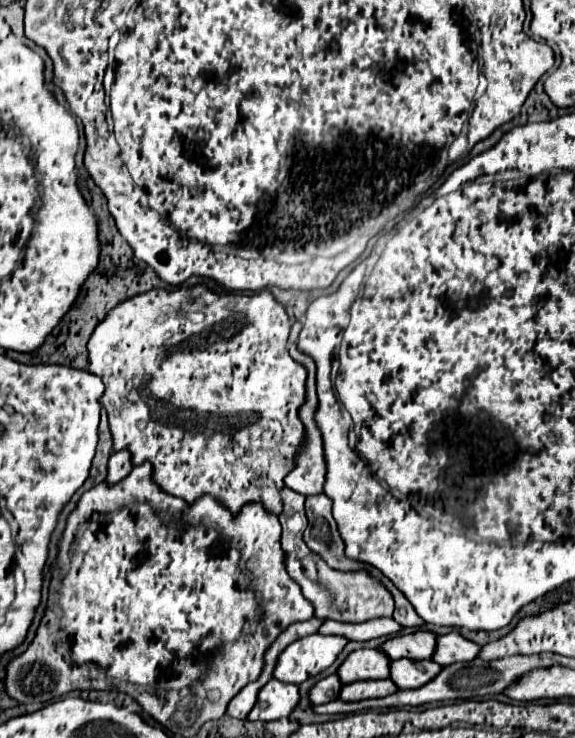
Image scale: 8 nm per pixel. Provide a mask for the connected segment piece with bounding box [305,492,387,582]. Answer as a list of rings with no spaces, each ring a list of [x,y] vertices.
[[[321,492],[321,494],[313,494],[305,498],[305,512],[309,518],[309,526],[305,530],[305,542],[307,546],[319,554],[331,568],[335,570],[369,570],[371,576],[379,578],[381,582],[387,580],[381,576],[381,572],[369,564],[351,560],[345,556],[343,552],[343,540],[337,532],[335,520],[331,516],[331,498]]]

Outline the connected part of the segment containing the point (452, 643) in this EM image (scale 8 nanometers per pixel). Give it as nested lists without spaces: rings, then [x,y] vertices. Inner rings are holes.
[[[451,632],[437,638],[437,648],[433,660],[441,666],[449,666],[455,662],[471,662],[477,658],[481,646],[463,638],[459,632]]]

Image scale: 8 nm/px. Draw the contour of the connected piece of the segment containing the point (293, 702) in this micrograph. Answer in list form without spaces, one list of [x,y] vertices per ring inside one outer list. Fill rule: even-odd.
[[[269,680],[257,698],[255,708],[247,716],[249,720],[261,720],[261,722],[271,722],[289,716],[295,706],[299,704],[299,688],[291,684],[283,684],[279,680]]]

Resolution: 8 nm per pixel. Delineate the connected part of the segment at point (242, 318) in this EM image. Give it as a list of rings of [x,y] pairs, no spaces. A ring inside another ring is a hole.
[[[205,286],[195,288],[181,288],[175,292],[165,290],[151,290],[147,294],[139,294],[127,302],[121,302],[111,314],[95,328],[87,348],[89,348],[89,370],[93,374],[99,374],[105,392],[101,406],[109,414],[109,428],[113,434],[113,448],[123,450],[129,448],[133,456],[133,464],[141,464],[149,460],[153,464],[153,478],[155,482],[169,494],[179,496],[187,500],[189,504],[195,502],[203,494],[211,494],[219,498],[233,514],[241,510],[245,502],[263,502],[267,510],[273,510],[273,514],[281,514],[281,498],[279,490],[283,488],[283,478],[287,470],[291,470],[291,458],[295,458],[295,450],[299,448],[299,442],[303,442],[303,424],[299,422],[299,406],[305,400],[305,378],[307,372],[301,364],[297,364],[285,344],[289,336],[289,318],[285,314],[285,308],[275,302],[269,290],[261,290],[257,294],[215,294]],[[203,316],[203,322],[193,322],[191,318]]]

